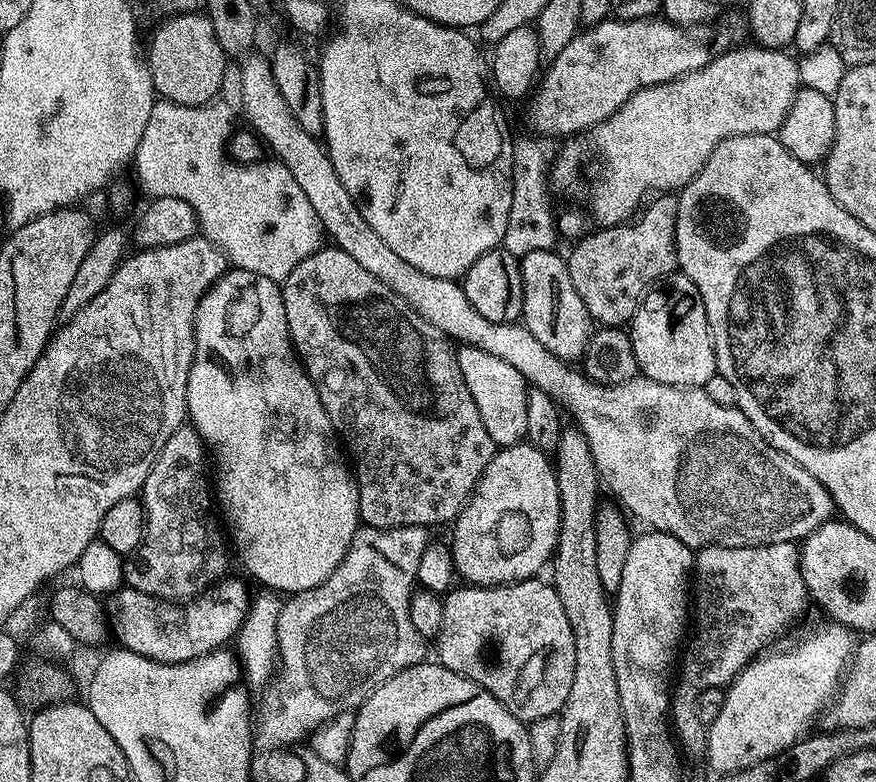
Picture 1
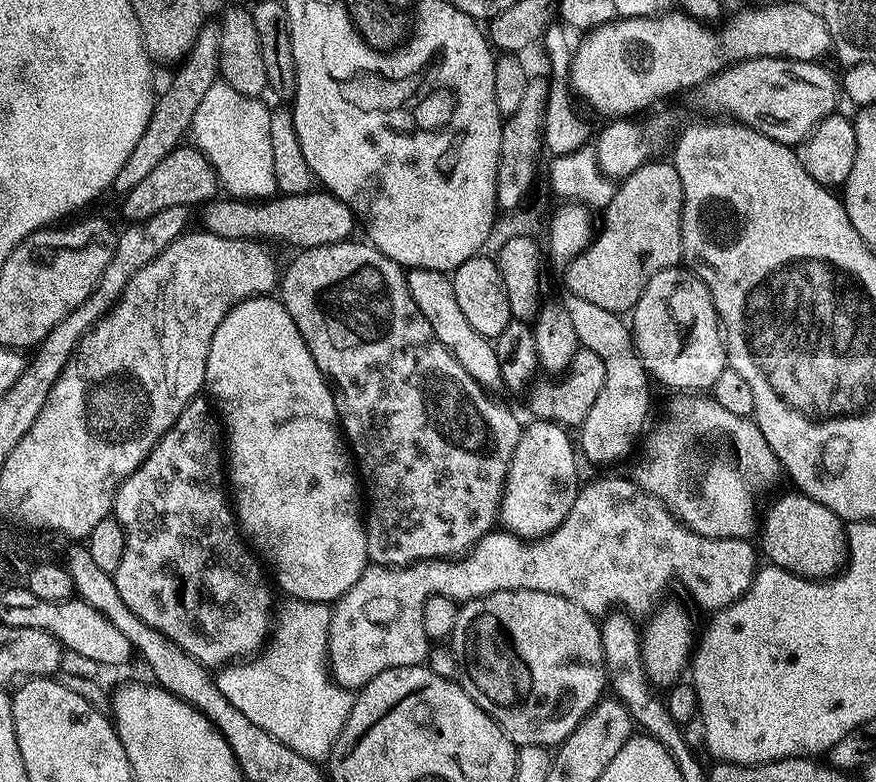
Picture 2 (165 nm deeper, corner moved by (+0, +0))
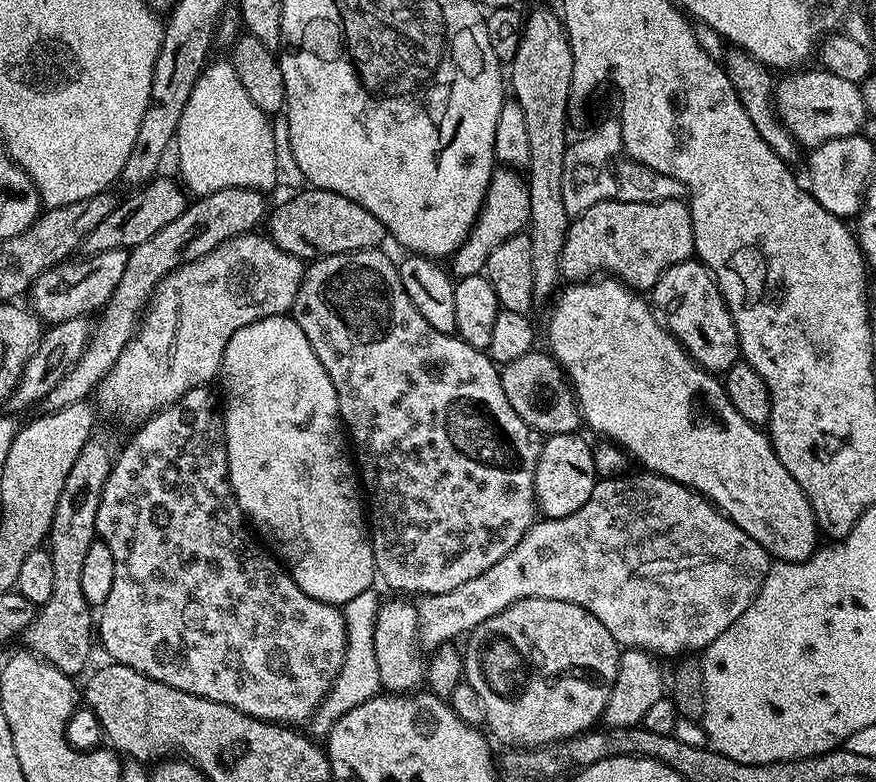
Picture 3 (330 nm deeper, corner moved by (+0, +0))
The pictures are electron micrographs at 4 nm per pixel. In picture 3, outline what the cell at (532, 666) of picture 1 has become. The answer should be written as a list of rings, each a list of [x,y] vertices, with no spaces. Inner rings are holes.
[[[546,598],[519,600],[506,610],[486,618],[486,622],[467,633],[467,640],[468,645],[462,648],[463,679],[474,686],[478,698],[482,698],[487,731],[508,744],[504,746],[516,750],[541,748],[543,744],[568,740],[589,731],[603,717],[618,674],[622,649],[610,630],[606,630],[606,626],[602,626],[602,622],[582,606]]]

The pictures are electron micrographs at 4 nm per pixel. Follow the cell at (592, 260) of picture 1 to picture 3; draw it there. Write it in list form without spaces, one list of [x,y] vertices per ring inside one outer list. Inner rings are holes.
[[[607,200],[598,202],[598,206],[590,206],[581,216],[575,217],[569,223],[566,242],[562,246],[560,275],[568,282],[587,282],[601,274],[607,274],[644,294],[656,285],[658,278],[667,268],[684,260],[693,259],[695,251],[692,209],[684,200],[666,202]]]

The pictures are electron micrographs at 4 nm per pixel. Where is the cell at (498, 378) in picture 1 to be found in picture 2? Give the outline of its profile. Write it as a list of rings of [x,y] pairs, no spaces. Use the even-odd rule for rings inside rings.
[[[414,268],[407,273],[408,289],[410,298],[414,298],[414,306],[422,310],[422,318],[430,322],[430,330],[454,354],[456,361],[479,382],[480,387],[489,393],[496,394],[504,388],[502,382],[502,370],[498,370],[498,354],[496,353],[495,343],[489,337],[478,334],[474,326],[470,326],[470,321],[462,315],[462,310],[458,306],[458,298],[454,298],[454,286],[449,273],[439,272],[438,270],[426,270],[425,268]]]

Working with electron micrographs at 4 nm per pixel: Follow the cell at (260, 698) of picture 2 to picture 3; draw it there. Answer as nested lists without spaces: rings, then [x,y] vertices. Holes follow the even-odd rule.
[[[372,590],[363,592],[358,594],[358,598],[350,598],[350,602],[342,605],[344,625],[348,631],[348,649],[344,655],[342,670],[336,675],[328,697],[321,702],[320,709],[310,721],[310,728],[313,728],[311,731],[317,737],[327,737],[328,731],[335,726],[338,718],[342,718],[342,714],[350,714],[354,706],[362,706],[362,702],[374,698],[381,691],[378,658],[374,654],[374,630],[376,629],[376,615],[382,600],[374,593],[375,591]]]

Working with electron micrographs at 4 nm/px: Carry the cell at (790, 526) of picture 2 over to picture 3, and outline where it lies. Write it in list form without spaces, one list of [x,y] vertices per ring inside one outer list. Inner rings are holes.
[[[593,278],[587,282],[569,283],[567,287],[555,297],[551,305],[553,308],[552,313],[548,316],[548,345],[546,348],[550,355],[560,363],[564,375],[568,377],[568,383],[576,393],[576,403],[580,405],[581,421],[585,425],[589,424],[600,435],[600,438],[613,445],[619,445],[635,463],[636,460],[640,463],[637,465],[643,471],[670,478],[674,482],[686,485],[694,492],[699,492],[704,499],[711,500],[729,520],[733,520],[742,530],[746,530],[746,534],[750,534],[750,538],[754,538],[754,542],[758,542],[758,546],[762,546],[768,552],[769,557],[786,564],[801,564],[803,560],[809,560],[818,547],[818,541],[816,541],[818,529],[810,502],[806,494],[802,494],[802,486],[794,482],[790,470],[782,466],[778,454],[772,449],[771,439],[757,425],[746,422],[746,418],[742,418],[738,410],[734,410],[723,383],[713,373],[707,372],[701,364],[693,360],[691,354],[679,344],[675,336],[662,323],[661,317],[654,311],[651,303],[635,288],[630,288],[615,278]]]

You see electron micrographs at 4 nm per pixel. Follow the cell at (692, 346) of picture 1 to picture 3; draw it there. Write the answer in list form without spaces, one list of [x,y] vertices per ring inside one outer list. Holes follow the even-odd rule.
[[[699,259],[684,260],[680,264],[667,268],[650,290],[650,303],[662,317],[668,331],[691,354],[693,360],[697,364],[701,364],[707,372],[723,374],[727,372],[730,365],[741,359],[740,339],[738,338],[738,330],[734,326],[734,318],[726,306],[724,295],[721,294],[720,287],[716,285],[712,273],[708,271],[705,264],[700,263]]]

